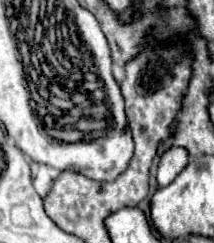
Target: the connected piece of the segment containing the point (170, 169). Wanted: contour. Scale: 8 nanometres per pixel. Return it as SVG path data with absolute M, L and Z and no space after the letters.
M172 146L168 148L158 162L158 172L156 172L156 180L158 184L164 188L168 186L188 164L188 150L182 146Z

